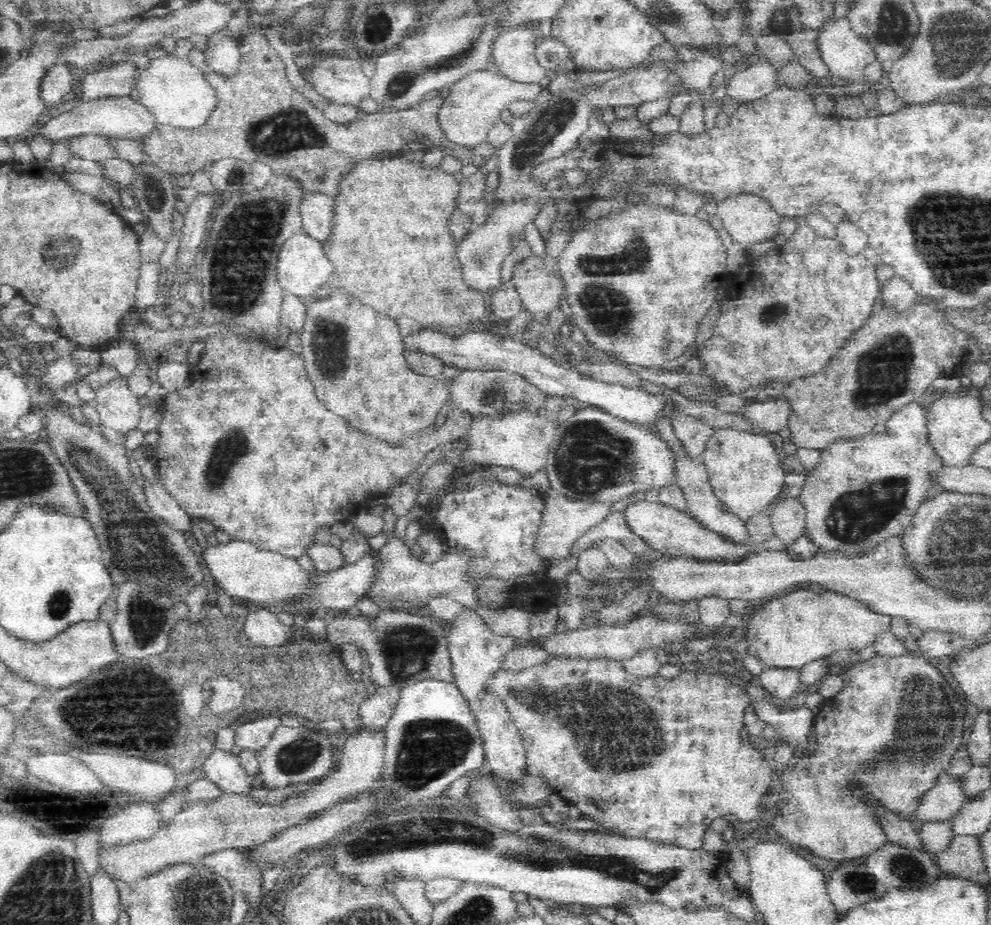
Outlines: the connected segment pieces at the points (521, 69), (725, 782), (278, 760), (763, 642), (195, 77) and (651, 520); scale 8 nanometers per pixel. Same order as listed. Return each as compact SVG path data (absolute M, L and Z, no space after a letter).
M530 23L500 34L494 40L491 68L514 84L539 84L546 76L535 55L539 38Z
M550 657L548 660L536 666L527 666L523 669L496 669L490 679L487 680L485 691L496 695L500 703L504 703L507 711L517 726L527 756L527 771L531 775L544 775L548 777L553 792L560 795L571 808L572 812L584 816L595 822L597 826L605 828L606 832L614 833L624 839L648 839L658 844L669 844L686 850L698 850L702 848L704 832L710 828L714 818L734 814L740 822L752 822L757 820L758 812L770 793L770 787L774 781L776 766L764 758L764 753L753 739L746 740L740 736L740 730L744 727L743 718L745 708L750 704L747 692L736 686L734 680L728 680L726 674L707 674L703 671L688 670L684 668L674 678L664 678L662 674L638 676L630 673L622 659L612 657Z
M280 725L268 744L259 750L259 773L263 784L270 789L282 789L294 784L310 783L322 779L335 768L334 747L340 737L326 735L322 729L308 726Z
M807 588L780 596L780 598L767 598L753 604L747 620L744 622L743 636L746 636L747 654L756 656L764 669L769 668L802 668L805 664L837 651L856 650L860 651L873 643L875 636L890 630L892 618L874 613L866 603L846 596L840 596L836 592L822 589L819 593L812 592Z
M151 54L150 64L138 76L138 100L154 117L156 123L174 128L200 128L204 121L210 118L212 110L216 108L216 95L202 71L198 70L190 60L182 60L176 54Z
M645 499L630 503L624 510L626 521L630 529L644 539L646 544L654 549L654 552L664 557L686 557L698 561L708 562L742 562L754 555L760 544L743 544L742 541L734 541L722 536L716 531L704 528L688 512L664 505L656 499Z

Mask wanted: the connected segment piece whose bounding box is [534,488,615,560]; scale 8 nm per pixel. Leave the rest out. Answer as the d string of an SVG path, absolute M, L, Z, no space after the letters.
M548 488L543 493L543 511L539 524L539 531L536 535L534 553L540 559L566 560L570 558L570 552L574 542L578 540L587 530L600 524L612 512L614 501L606 502L582 502L568 500L566 496Z

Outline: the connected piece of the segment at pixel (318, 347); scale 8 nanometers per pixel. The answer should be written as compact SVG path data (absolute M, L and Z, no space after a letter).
M344 287L332 288L324 298L307 302L306 322L301 332L301 356L308 378L316 386L316 394L332 412L352 420L358 428L368 428L376 436L392 443L401 441L418 429L426 428L444 406L450 406L450 394L444 377L421 375L408 366L404 352L404 336L396 320L365 305Z

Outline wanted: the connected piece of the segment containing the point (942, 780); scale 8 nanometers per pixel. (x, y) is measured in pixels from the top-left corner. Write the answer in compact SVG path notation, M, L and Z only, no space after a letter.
M939 774L935 785L928 789L916 803L915 818L925 822L942 822L968 802L970 798L961 793L960 778Z

